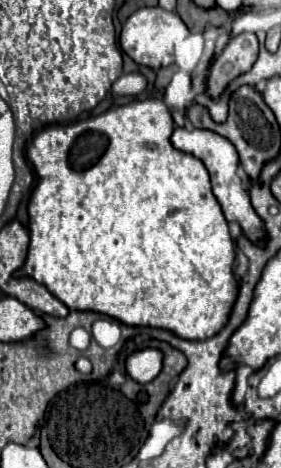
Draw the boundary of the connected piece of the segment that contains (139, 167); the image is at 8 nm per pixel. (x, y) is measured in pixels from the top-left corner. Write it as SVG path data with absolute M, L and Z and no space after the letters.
M163 98L135 100L131 104L111 108L89 120L43 128L27 148L29 162L33 164L33 170L37 174L37 184L35 184L31 200L29 200L29 234L31 234L29 256L27 256L25 266L17 274L33 276L37 282L47 286L49 292L53 296L57 296L69 310L99 312L99 314L111 316L127 326L163 328L181 338L197 338L203 332L207 332L205 338L215 336L229 322L229 310L233 310L233 302L237 300L237 294L239 294L239 280L233 274L235 242L231 238L227 220L221 212L221 206L211 192L207 168L195 156L183 154L171 146L169 136L171 136L173 128L175 128L175 124L173 124L171 112L169 112L167 104L163 102Z

